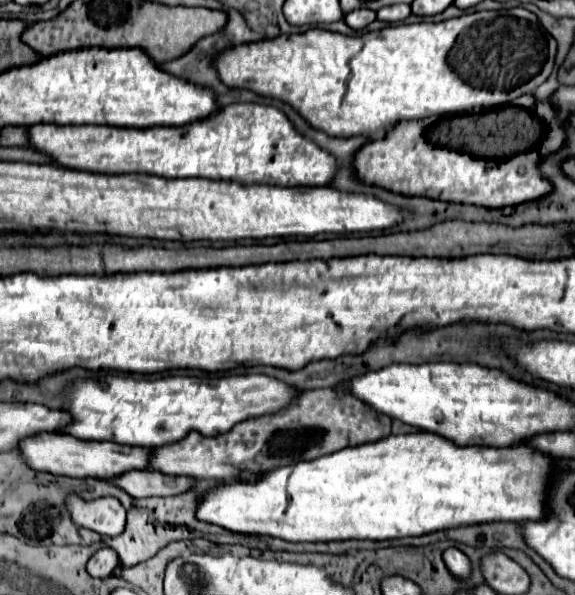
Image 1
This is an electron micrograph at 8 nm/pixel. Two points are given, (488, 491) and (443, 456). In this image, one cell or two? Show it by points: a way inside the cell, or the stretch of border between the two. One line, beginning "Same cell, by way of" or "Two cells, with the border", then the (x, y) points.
Same cell, by way of (486, 476)

